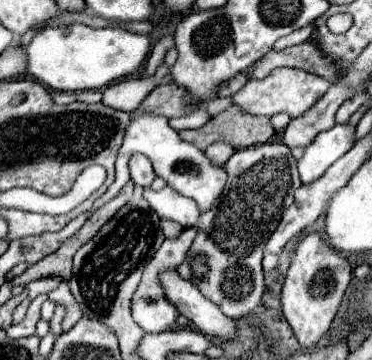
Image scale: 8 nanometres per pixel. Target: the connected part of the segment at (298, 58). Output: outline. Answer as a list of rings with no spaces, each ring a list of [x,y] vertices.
[[[304,41],[300,45],[294,45],[282,51],[268,51],[268,55],[264,55],[264,59],[256,63],[254,77],[262,79],[276,67],[298,67],[330,81],[336,81],[340,79],[340,75],[344,75],[316,49],[312,41]]]

